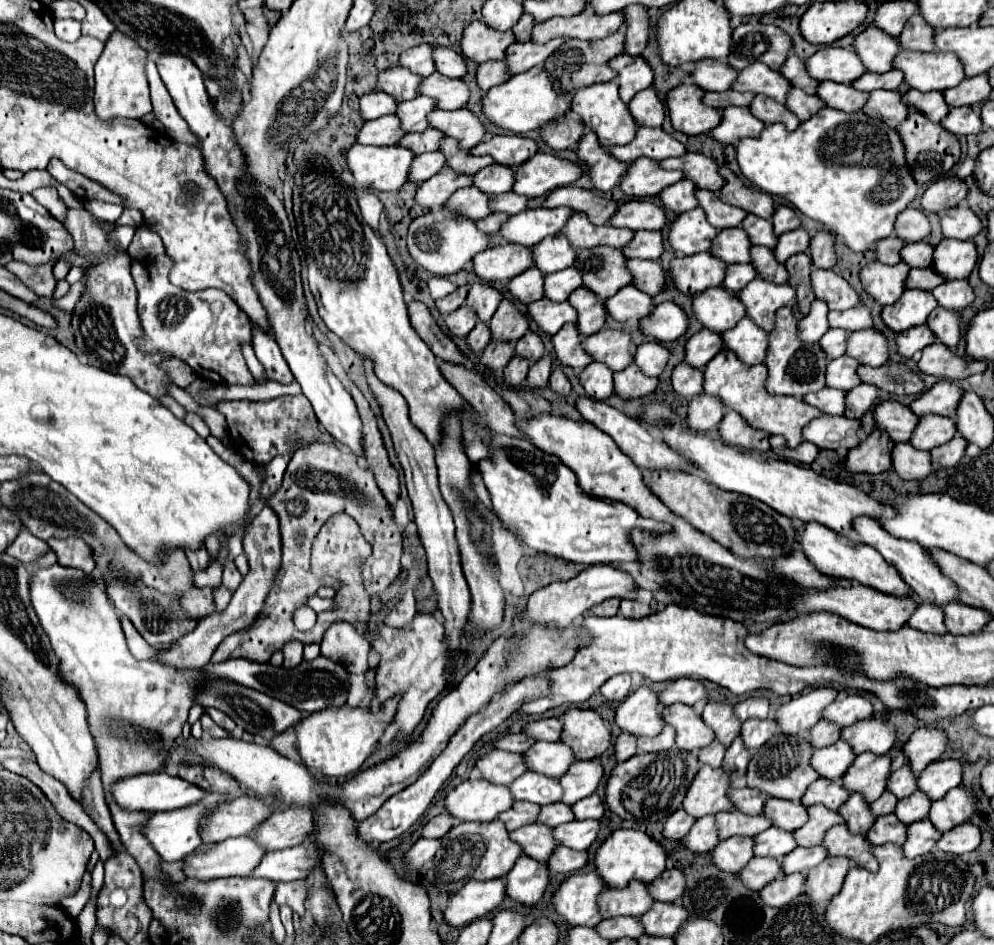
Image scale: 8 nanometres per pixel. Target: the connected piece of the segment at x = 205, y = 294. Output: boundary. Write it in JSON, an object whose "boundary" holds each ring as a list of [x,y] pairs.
{"boundary":[[[136,228],[128,254],[132,258],[132,278],[138,290],[138,316],[144,328],[142,348],[164,350],[184,360],[200,380],[252,386],[254,378],[242,356],[242,344],[252,340],[252,322],[232,298],[212,288],[192,294],[170,284],[172,258],[168,258],[160,236],[148,228]]]}

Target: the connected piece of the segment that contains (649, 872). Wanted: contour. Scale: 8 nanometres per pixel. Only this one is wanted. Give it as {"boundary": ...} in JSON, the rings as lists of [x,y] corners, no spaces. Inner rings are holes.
{"boundary":[[[616,830],[596,852],[596,870],[612,888],[624,888],[630,880],[652,882],[666,870],[666,850],[642,830]]]}

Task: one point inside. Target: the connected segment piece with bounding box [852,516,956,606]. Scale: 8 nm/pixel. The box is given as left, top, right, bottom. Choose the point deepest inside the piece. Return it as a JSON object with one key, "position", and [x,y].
{"position":[909,558]}

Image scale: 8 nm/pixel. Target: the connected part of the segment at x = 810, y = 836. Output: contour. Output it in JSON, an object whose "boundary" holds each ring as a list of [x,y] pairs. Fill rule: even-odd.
{"boundary":[[[814,804],[808,808],[808,816],[810,820],[796,830],[796,840],[798,840],[798,846],[816,846],[816,844],[822,844],[824,842],[824,834],[836,826],[836,824],[844,824],[844,818],[822,806],[822,804]]]}

